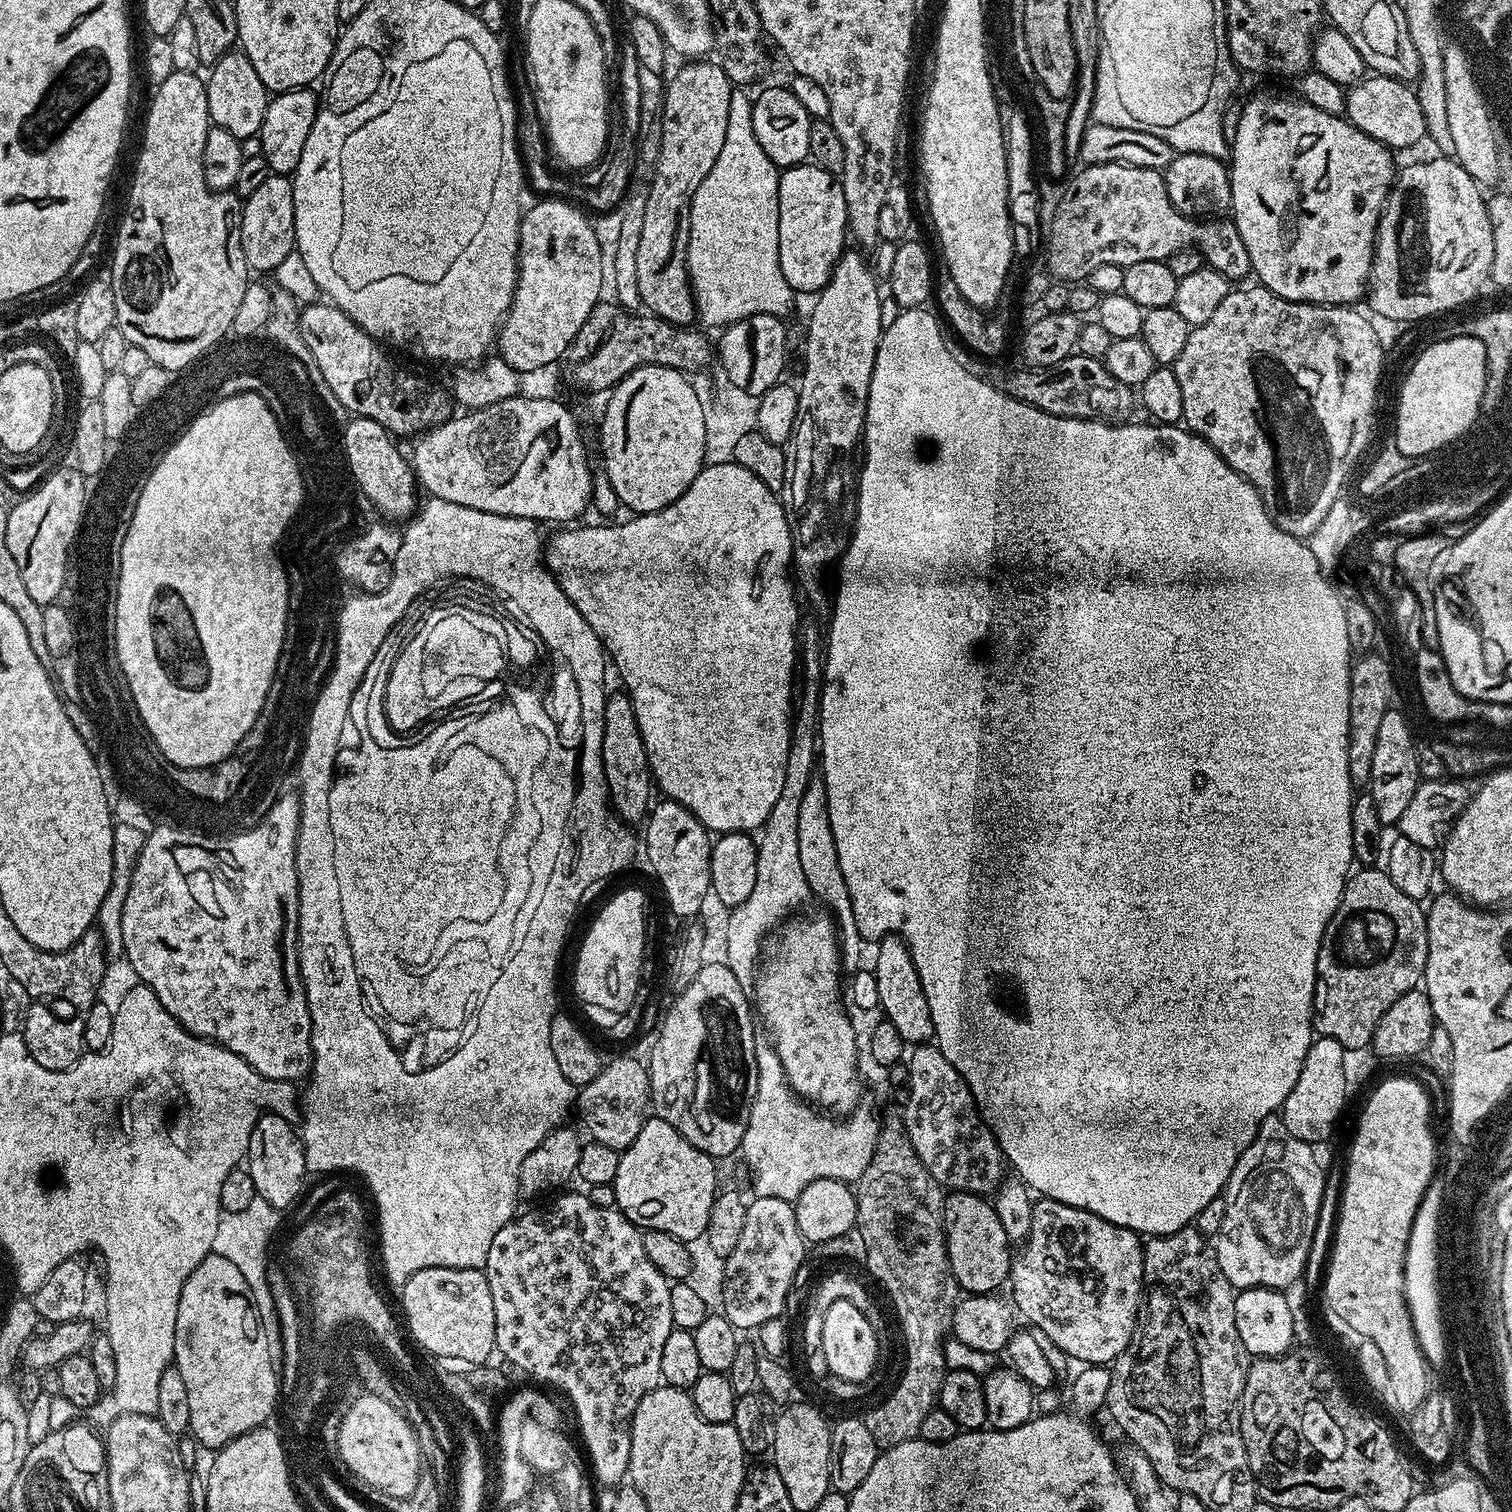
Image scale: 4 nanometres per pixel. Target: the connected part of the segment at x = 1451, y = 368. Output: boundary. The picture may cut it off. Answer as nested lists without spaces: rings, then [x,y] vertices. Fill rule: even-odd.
[[[1466,336],[1437,342],[1430,349],[1415,372],[1403,373],[1404,381],[1400,384],[1394,439],[1406,452],[1424,452],[1460,433],[1472,420],[1477,400],[1486,388],[1486,346],[1478,338]]]

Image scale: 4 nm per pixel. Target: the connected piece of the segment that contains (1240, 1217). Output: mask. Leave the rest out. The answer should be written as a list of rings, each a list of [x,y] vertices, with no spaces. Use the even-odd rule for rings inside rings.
[[[1273,1114],[1267,1116],[1260,1123],[1260,1129],[1254,1138],[1254,1142],[1250,1142],[1250,1146],[1246,1146],[1246,1150],[1238,1158],[1238,1162],[1228,1179],[1228,1186],[1222,1193],[1224,1217],[1222,1218],[1222,1226],[1214,1237],[1218,1266],[1222,1266],[1222,1274],[1226,1274],[1226,1278],[1232,1283],[1233,1289],[1279,1288],[1288,1290],[1288,1287],[1295,1280],[1299,1281],[1303,1277],[1304,1267],[1307,1266],[1307,1255],[1310,1254],[1311,1243],[1314,1241],[1315,1227],[1318,1226],[1319,1208],[1322,1206],[1326,1175],[1325,1169],[1320,1169],[1320,1164],[1316,1161],[1316,1152],[1317,1149],[1313,1145],[1302,1142],[1302,1138],[1294,1138],[1294,1134],[1290,1134],[1290,1130],[1286,1130],[1283,1119],[1279,1115]]]

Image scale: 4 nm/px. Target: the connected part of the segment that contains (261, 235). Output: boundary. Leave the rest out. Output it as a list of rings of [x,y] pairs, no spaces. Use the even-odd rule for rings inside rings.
[[[268,174],[265,180],[243,201],[240,210],[240,241],[244,257],[253,273],[275,273],[286,254],[296,251],[294,230],[294,190],[284,174]]]

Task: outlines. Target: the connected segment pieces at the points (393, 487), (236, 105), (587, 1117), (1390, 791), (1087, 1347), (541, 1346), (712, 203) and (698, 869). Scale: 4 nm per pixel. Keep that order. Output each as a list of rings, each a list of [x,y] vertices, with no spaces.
[[[352,416],[345,423],[342,433],[342,447],[344,449],[345,462],[348,463],[348,475],[352,480],[357,480],[360,486],[365,488],[377,504],[384,508],[389,515],[400,516],[410,510],[416,512],[418,508],[418,485],[416,474],[412,471],[409,457],[400,453],[392,433],[388,432],[374,418],[365,416]]]
[[[233,50],[211,65],[209,72],[212,72],[206,76],[209,121],[215,127],[230,130],[230,134],[240,140],[257,135],[262,126],[262,118],[266,118],[270,93],[262,78],[258,78],[250,58],[246,58],[239,50]]]
[[[613,1055],[604,1065],[603,1070],[594,1078],[594,1082],[583,1085],[578,1092],[578,1112],[584,1119],[584,1124],[588,1127],[588,1132],[593,1141],[602,1146],[610,1146],[617,1150],[623,1150],[638,1138],[638,1130],[642,1130],[644,1121],[650,1116],[650,1097],[652,1087],[648,1081],[648,1070],[643,1059],[636,1060],[635,1055]]]
[[[1390,710],[1386,718],[1382,718],[1382,726],[1378,726],[1378,746],[1374,746],[1374,762],[1370,781],[1372,801],[1378,810],[1381,825],[1399,825],[1402,813],[1406,811],[1410,798],[1414,798],[1414,790],[1419,786],[1421,779],[1420,760],[1416,757],[1412,728],[1402,713]]]
[[[1040,1198],[1032,1205],[1034,1218],[1030,1234],[1022,1242],[1024,1248],[1015,1253],[1010,1273],[1012,1300],[1029,1320],[1031,1327],[1049,1345],[1065,1352],[1084,1366],[1108,1366],[1130,1346],[1142,1315],[1144,1283],[1144,1244],[1139,1232],[1106,1222],[1090,1210],[1066,1206],[1057,1200]]]
[[[565,1191],[565,1192],[564,1192],[564,1193],[563,1193],[563,1194],[560,1194],[560,1195],[564,1195],[564,1194],[565,1194],[565,1196],[560,1196],[560,1197],[558,1197],[558,1198],[557,1198],[557,1200],[552,1200],[552,1201],[550,1201],[550,1202],[549,1202],[549,1204],[548,1204],[548,1205],[546,1205],[546,1206],[545,1206],[545,1208],[536,1208],[536,1209],[534,1209],[534,1210],[533,1210],[533,1212],[524,1212],[524,1211],[521,1211],[521,1212],[520,1212],[520,1213],[519,1213],[519,1214],[517,1214],[517,1215],[515,1215],[515,1216],[513,1216],[513,1217],[512,1217],[512,1220],[511,1220],[511,1222],[509,1222],[509,1223],[508,1223],[508,1224],[507,1224],[507,1225],[506,1225],[506,1226],[502,1226],[502,1230],[498,1230],[498,1234],[494,1234],[494,1242],[490,1242],[490,1254],[489,1254],[489,1255],[488,1255],[488,1257],[487,1257],[487,1258],[486,1258],[486,1262],[485,1262],[485,1263],[484,1263],[484,1266],[483,1266],[483,1269],[482,1269],[482,1271],[483,1271],[483,1272],[484,1272],[484,1274],[485,1274],[485,1276],[486,1276],[486,1280],[487,1280],[487,1282],[488,1282],[488,1283],[489,1283],[489,1286],[490,1286],[490,1293],[491,1293],[491,1297],[492,1297],[492,1298],[493,1298],[493,1302],[494,1302],[494,1322],[495,1322],[495,1323],[496,1323],[496,1345],[497,1345],[497,1346],[498,1346],[498,1347],[499,1347],[499,1349],[500,1349],[500,1351],[501,1351],[501,1352],[500,1352],[500,1354],[501,1354],[501,1356],[503,1356],[503,1359],[504,1359],[504,1360],[505,1360],[505,1361],[507,1361],[507,1363],[508,1363],[508,1364],[509,1364],[509,1365],[510,1365],[510,1363],[512,1363],[512,1364],[513,1364],[513,1366],[514,1366],[514,1367],[516,1367],[516,1368],[517,1368],[517,1370],[518,1370],[518,1371],[520,1371],[520,1372],[525,1372],[525,1374],[526,1374],[526,1375],[528,1375],[528,1376],[533,1376],[533,1378],[534,1378],[534,1379],[536,1379],[536,1380],[537,1380],[537,1381],[535,1381],[535,1383],[536,1383],[536,1384],[537,1384],[537,1385],[540,1385],[540,1386],[545,1386],[545,1385],[544,1385],[544,1384],[549,1384],[549,1386],[550,1386],[550,1387],[552,1387],[552,1388],[557,1388],[557,1390],[558,1390],[558,1391],[560,1391],[560,1392],[561,1392],[561,1394],[562,1394],[562,1395],[564,1395],[564,1396],[565,1396],[565,1398],[566,1398],[566,1399],[568,1399],[568,1404],[569,1404],[569,1406],[570,1406],[570,1407],[572,1407],[572,1412],[573,1412],[573,1414],[574,1414],[574,1415],[576,1415],[576,1424],[577,1424],[577,1426],[578,1426],[578,1427],[580,1427],[580,1440],[581,1440],[581,1442],[582,1442],[582,1443],[584,1443],[584,1448],[585,1448],[585,1449],[584,1449],[584,1448],[583,1448],[583,1451],[584,1451],[584,1452],[585,1452],[585,1453],[586,1453],[586,1460],[587,1460],[587,1463],[588,1463],[588,1464],[589,1464],[589,1465],[590,1465],[590,1472],[591,1472],[591,1475],[592,1475],[592,1476],[593,1476],[593,1477],[594,1477],[594,1480],[595,1480],[595,1483],[596,1483],[596,1484],[597,1484],[597,1485],[598,1485],[598,1483],[600,1483],[600,1484],[606,1484],[606,1485],[602,1485],[602,1486],[616,1486],[616,1485],[619,1485],[619,1484],[620,1484],[620,1483],[621,1483],[621,1481],[623,1481],[623,1480],[624,1480],[624,1479],[625,1479],[625,1477],[627,1477],[627,1475],[628,1475],[628,1463],[629,1463],[629,1462],[630,1462],[630,1434],[631,1434],[631,1433],[632,1433],[632,1415],[633,1415],[633,1414],[634,1414],[634,1410],[635,1410],[635,1409],[636,1409],[636,1407],[637,1407],[637,1406],[638,1406],[638,1402],[642,1402],[642,1398],[643,1398],[643,1397],[644,1397],[644,1395],[646,1395],[646,1393],[647,1393],[647,1392],[649,1392],[649,1391],[650,1391],[650,1390],[654,1390],[654,1389],[655,1389],[655,1388],[656,1388],[656,1387],[657,1387],[657,1386],[658,1386],[658,1385],[659,1385],[659,1384],[660,1384],[660,1383],[661,1383],[661,1379],[660,1379],[660,1371],[661,1371],[661,1370],[662,1370],[662,1345],[663,1345],[663,1344],[664,1344],[664,1343],[666,1343],[666,1338],[670,1338],[670,1334],[671,1334],[671,1333],[672,1333],[672,1329],[673,1329],[673,1327],[674,1327],[674,1325],[673,1325],[673,1322],[672,1322],[672,1315],[671,1315],[671,1314],[670,1314],[670,1290],[671,1290],[671,1289],[672,1289],[672,1284],[671,1284],[671,1283],[670,1283],[670,1282],[669,1282],[669,1281],[668,1281],[668,1280],[667,1280],[667,1279],[666,1279],[666,1278],[665,1278],[665,1277],[664,1277],[664,1275],[663,1275],[663,1274],[662,1274],[662,1273],[661,1273],[661,1272],[660,1272],[660,1271],[659,1271],[659,1270],[658,1270],[658,1266],[654,1266],[654,1262],[650,1262],[650,1258],[649,1258],[649,1257],[648,1257],[648,1255],[647,1255],[647,1254],[646,1254],[646,1246],[645,1246],[645,1245],[644,1245],[644,1237],[643,1237],[643,1235],[642,1235],[642,1232],[641,1232],[641,1229],[639,1229],[639,1228],[637,1228],[637,1227],[636,1227],[636,1225],[635,1225],[635,1224],[631,1224],[631,1223],[630,1223],[630,1222],[629,1222],[629,1221],[628,1221],[628,1219],[627,1219],[627,1218],[626,1218],[626,1217],[625,1217],[625,1216],[624,1216],[624,1215],[623,1215],[623,1214],[622,1214],[622,1213],[620,1213],[620,1212],[619,1212],[619,1211],[618,1211],[618,1210],[617,1210],[617,1209],[616,1209],[616,1208],[603,1208],[603,1207],[602,1207],[602,1206],[594,1206],[594,1202],[590,1202],[590,1198],[589,1198],[589,1197],[588,1197],[588,1196],[587,1196],[587,1194],[585,1194],[585,1193],[584,1193],[584,1192],[583,1192],[583,1191],[581,1191],[581,1192],[568,1192],[568,1193],[567,1193],[567,1192],[568,1192],[568,1191]]]
[[[733,91],[722,154],[718,154],[718,162],[710,166],[710,174],[702,178],[702,186],[694,190],[690,206],[692,229],[688,239],[688,280],[692,284],[692,297],[696,299],[699,323],[704,324],[733,325],[754,315],[784,318],[794,299],[790,282],[786,282],[778,262],[778,182],[781,169],[766,158],[766,150],[762,150],[758,138],[754,138],[752,100],[744,92],[747,91]]]
[[[667,798],[661,801],[649,811],[643,825],[642,852],[648,855],[648,864],[668,899],[668,908],[672,911],[669,913],[676,918],[687,918],[705,907],[700,897],[710,872],[713,837],[700,819],[686,810],[686,806]]]

